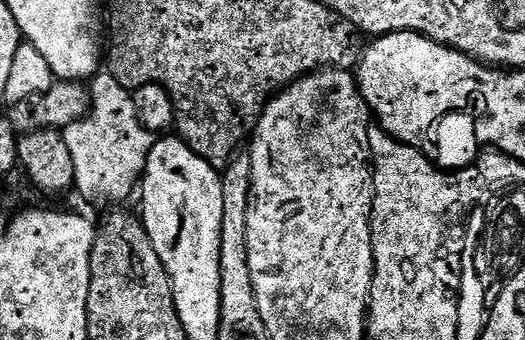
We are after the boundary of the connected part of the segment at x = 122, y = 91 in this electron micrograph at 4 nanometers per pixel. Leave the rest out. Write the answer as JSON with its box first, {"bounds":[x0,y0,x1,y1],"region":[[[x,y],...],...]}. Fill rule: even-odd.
{"bounds":[63,71,157,209],"region":[[[108,71],[96,76],[91,93],[93,100],[89,114],[64,128],[63,134],[75,162],[77,194],[95,208],[105,209],[111,201],[123,201],[132,193],[134,196],[157,137],[143,126],[132,92]],[[97,156],[103,166],[95,169]]]}

